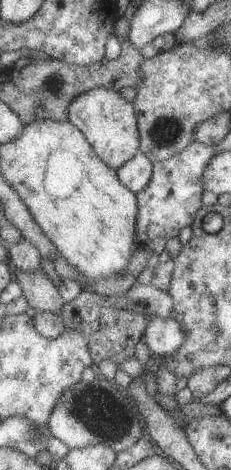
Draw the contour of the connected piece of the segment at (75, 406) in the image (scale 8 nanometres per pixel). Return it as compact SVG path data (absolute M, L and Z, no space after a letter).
M94 379L90 384L79 382L62 393L49 420L52 435L71 449L106 444L117 453L133 447L147 431L136 399L113 380Z

